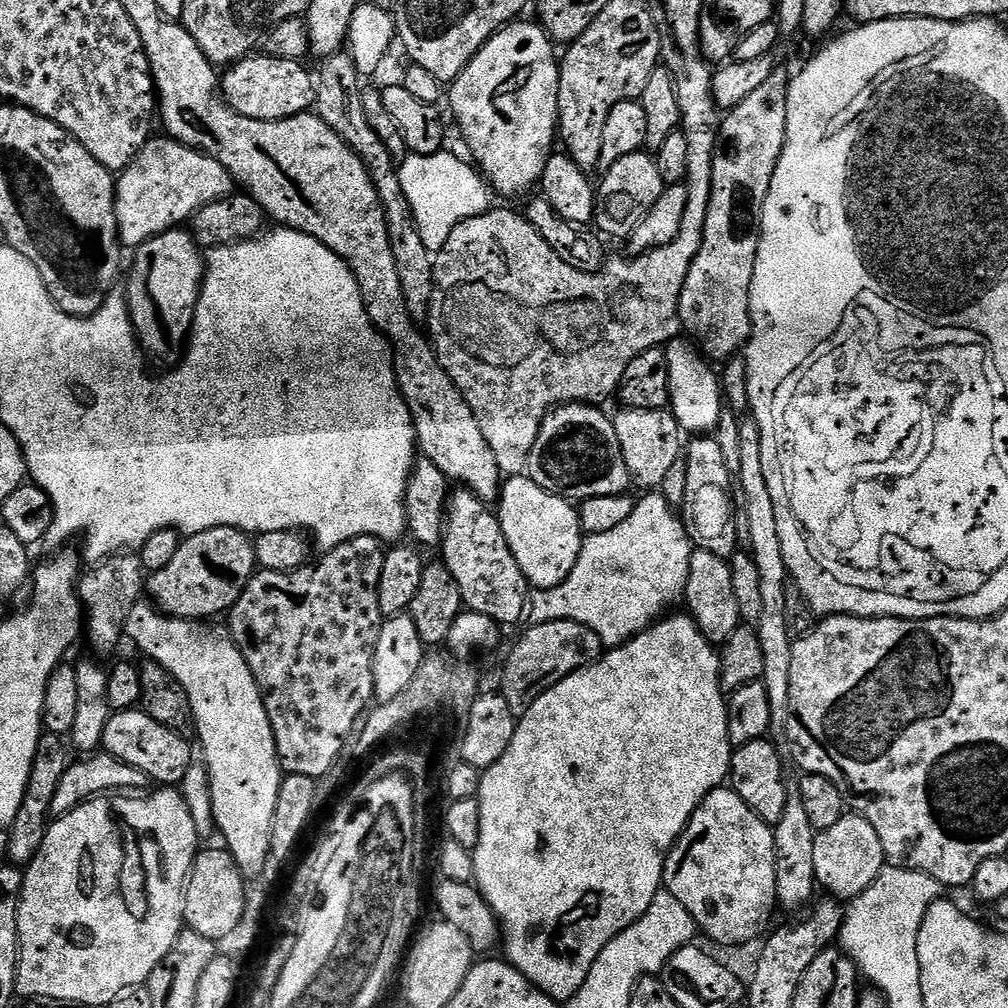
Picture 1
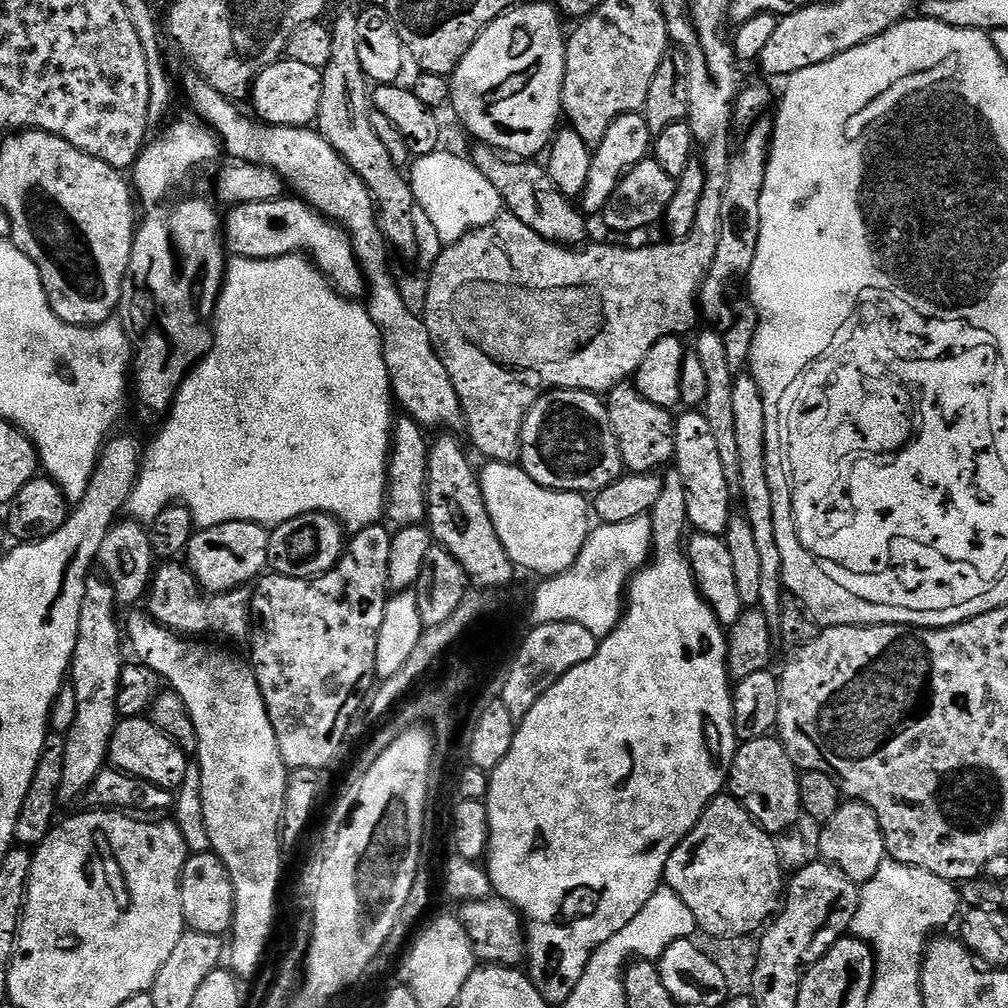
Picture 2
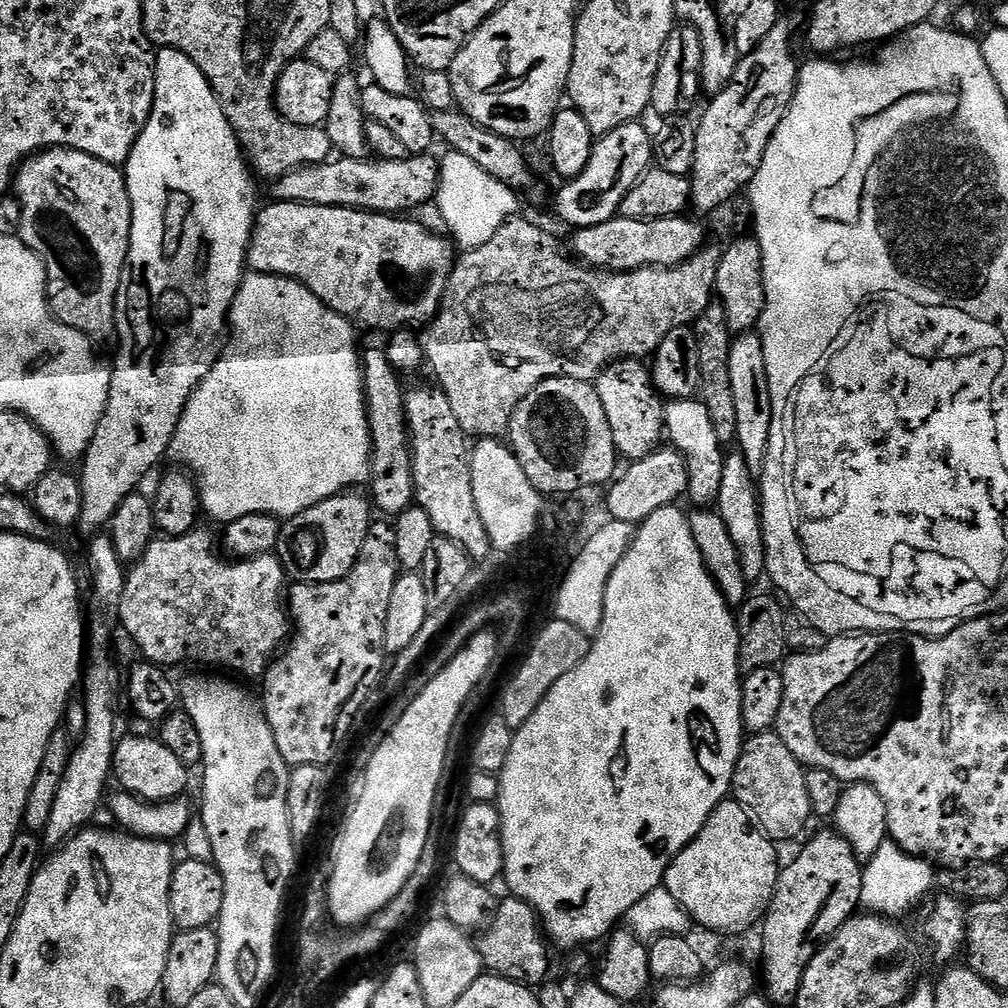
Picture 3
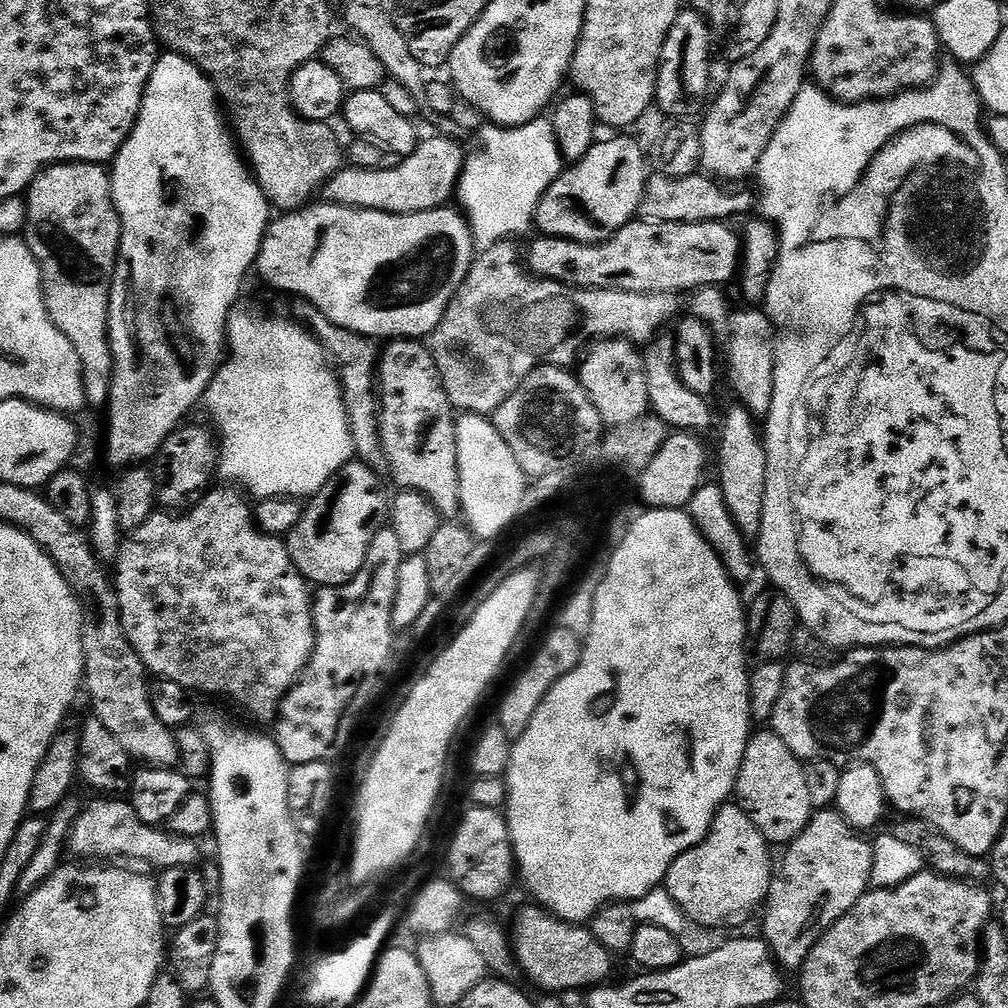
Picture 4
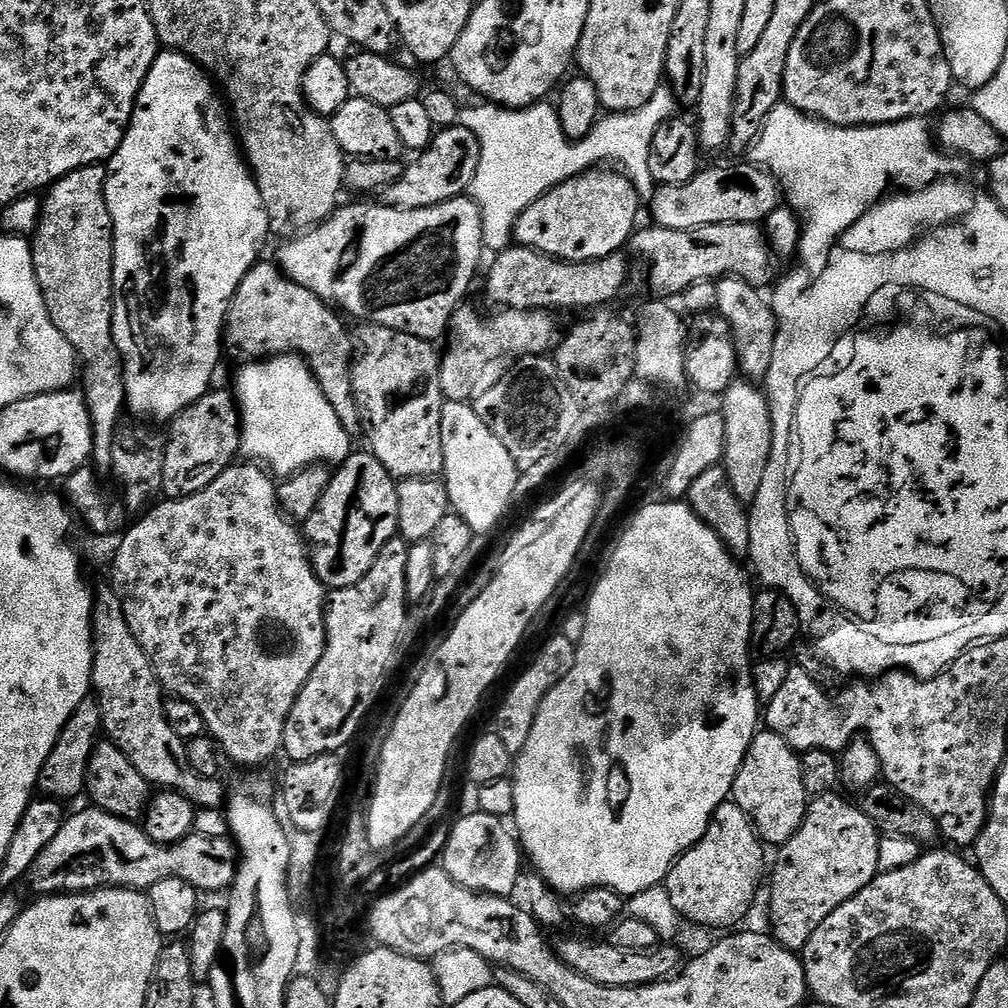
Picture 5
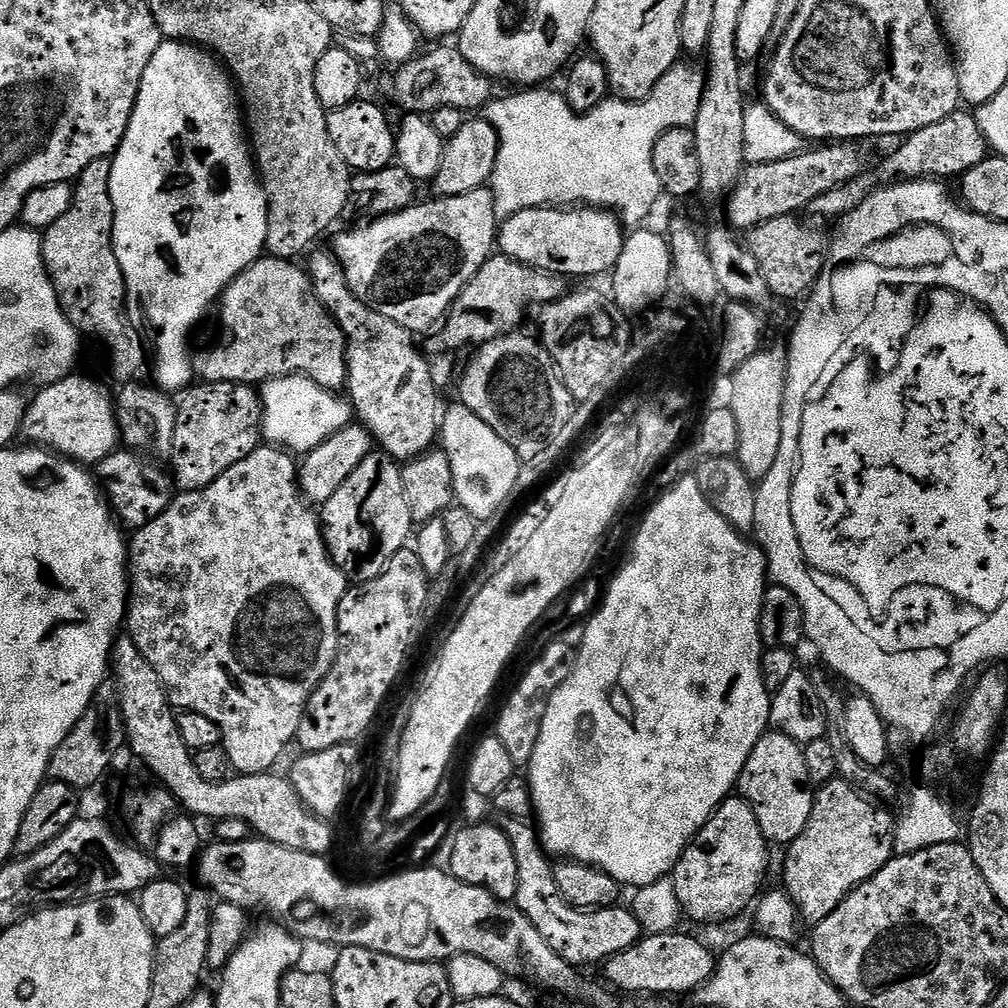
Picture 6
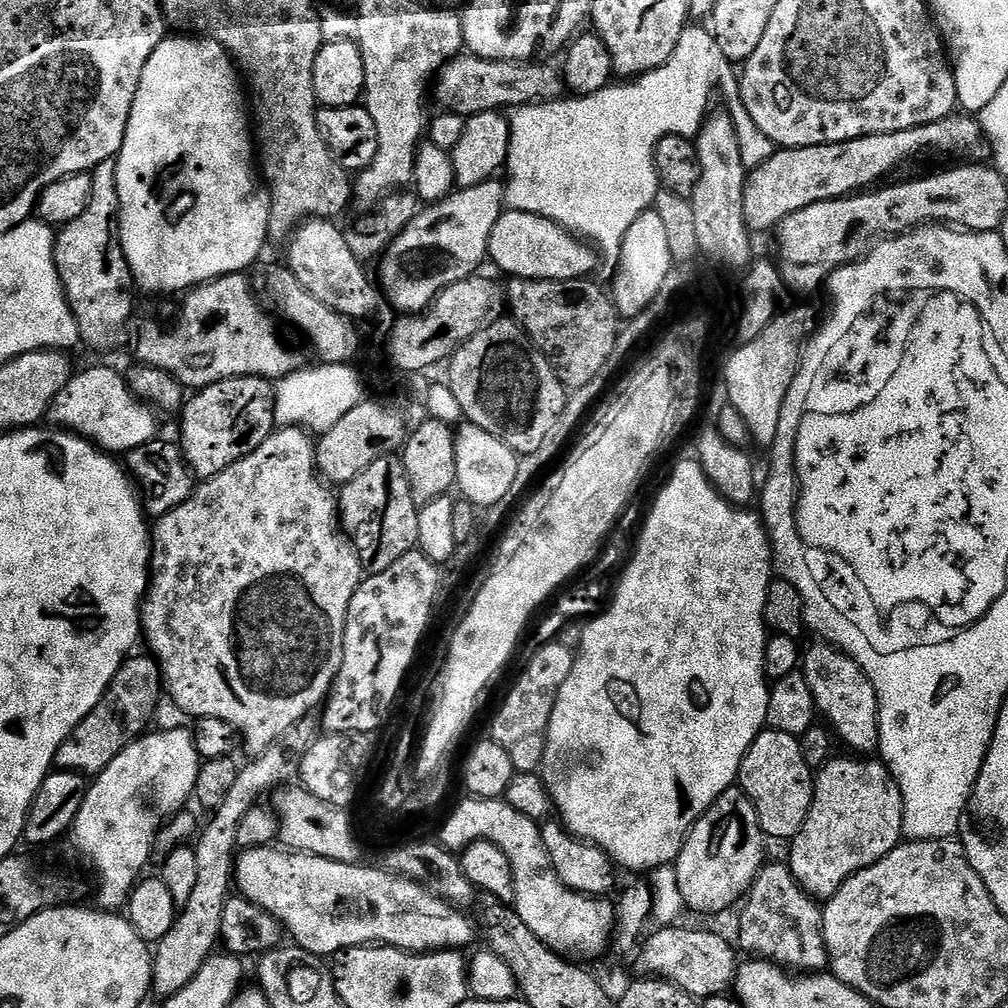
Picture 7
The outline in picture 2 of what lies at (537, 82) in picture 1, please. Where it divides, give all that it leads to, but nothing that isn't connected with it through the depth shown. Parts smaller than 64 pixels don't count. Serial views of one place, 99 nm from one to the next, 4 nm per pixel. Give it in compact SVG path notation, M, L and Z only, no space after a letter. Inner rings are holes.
M521 3L519 8L511 8L509 12L499 16L494 22L490 22L490 26L486 26L486 30L482 30L482 34L474 42L474 46L470 46L470 50L466 50L466 54L462 58L462 62L456 71L450 77L450 108L456 111L458 119L464 123L464 128L473 136L473 141L495 148L501 154L507 154L512 158L536 158L536 155L543 153L545 149L551 145L553 136L558 131L558 125L562 120L562 86L564 85L564 71L566 70L566 28L560 25L562 21L561 13L558 11L555 3L548 4L528 4Z

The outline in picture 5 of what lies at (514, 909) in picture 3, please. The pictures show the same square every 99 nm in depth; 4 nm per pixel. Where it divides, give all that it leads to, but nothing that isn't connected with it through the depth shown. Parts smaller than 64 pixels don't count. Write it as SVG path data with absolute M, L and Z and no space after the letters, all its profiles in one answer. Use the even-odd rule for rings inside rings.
M564 936L560 941L555 941L554 947L557 956L575 972L582 974L582 978L590 978L590 982L598 982L598 986L607 988L653 984L676 975L682 967L682 952L675 943L664 942L655 948L646 949L645 952L620 944L587 940L584 936Z

